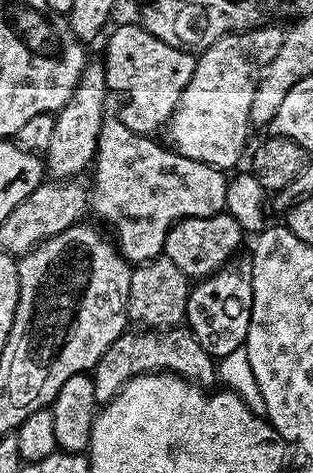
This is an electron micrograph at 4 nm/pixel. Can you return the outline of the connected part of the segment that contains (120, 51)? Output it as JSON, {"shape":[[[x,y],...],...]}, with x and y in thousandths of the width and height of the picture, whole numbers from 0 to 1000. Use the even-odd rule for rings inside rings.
{"shape":[[[422,47],[422,51],[393,51],[383,59],[358,57],[348,74],[339,78],[342,104],[329,110],[323,133],[335,148],[342,184],[358,197],[383,195],[406,209],[406,222],[374,237],[380,254],[412,275],[454,279],[460,283],[495,283],[530,264],[534,254],[553,241],[591,182],[604,182],[604,165],[617,165],[623,154],[626,121],[601,104],[540,97],[540,89],[514,89],[476,63],[463,63],[454,51]]]}

